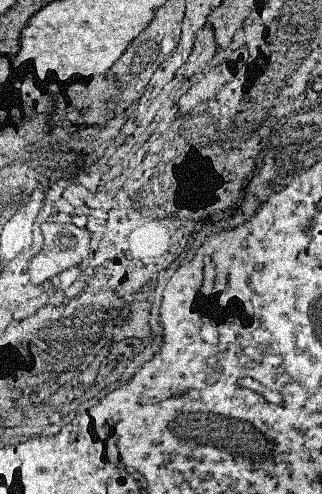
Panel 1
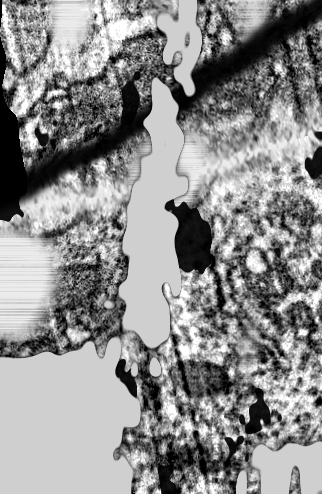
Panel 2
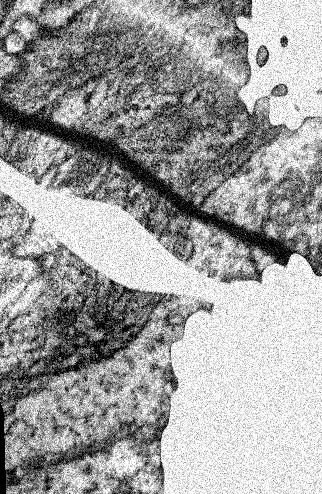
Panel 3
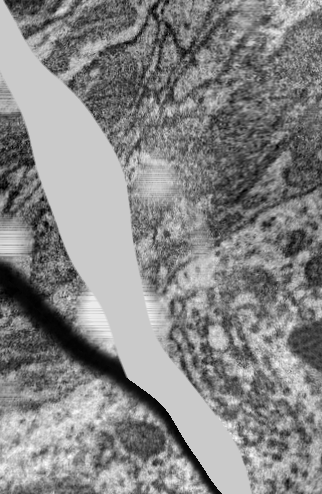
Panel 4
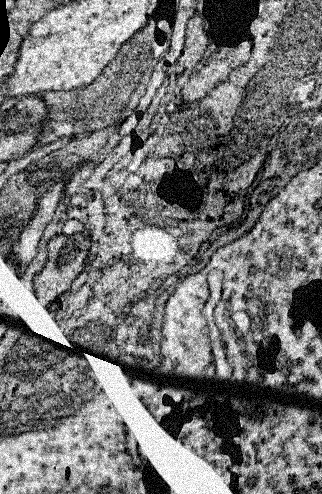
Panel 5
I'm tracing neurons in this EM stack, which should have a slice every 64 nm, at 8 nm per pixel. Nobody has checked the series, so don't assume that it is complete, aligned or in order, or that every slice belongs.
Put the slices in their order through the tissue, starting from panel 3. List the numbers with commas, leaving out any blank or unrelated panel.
3, 4, 2, 5, 1

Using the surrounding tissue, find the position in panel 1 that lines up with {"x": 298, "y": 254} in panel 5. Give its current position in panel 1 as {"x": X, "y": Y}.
{"x": 299, "y": 253}

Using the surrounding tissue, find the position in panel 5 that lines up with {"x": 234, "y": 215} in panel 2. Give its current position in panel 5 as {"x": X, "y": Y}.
{"x": 229, "y": 275}

